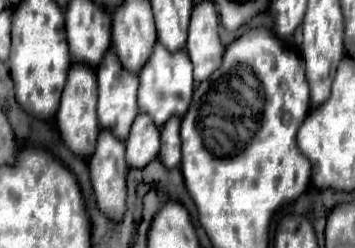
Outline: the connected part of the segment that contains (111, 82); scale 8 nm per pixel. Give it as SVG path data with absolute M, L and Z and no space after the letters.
M108 51L106 57L102 59L102 65L96 69L98 77L98 121L102 129L112 131L120 141L126 141L130 133L130 125L134 123L134 117L138 115L138 105L136 105L136 89L138 89L138 75L122 69L118 57Z

